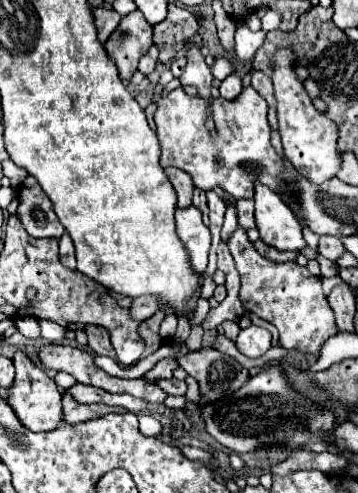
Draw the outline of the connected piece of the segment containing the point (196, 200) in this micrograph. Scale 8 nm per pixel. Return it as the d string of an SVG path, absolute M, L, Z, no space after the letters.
M195 190L195 194L193 194L193 206L201 210L201 214L203 214L203 222L205 222L205 224L209 224L209 218L207 218L207 200L205 200L205 192Z

